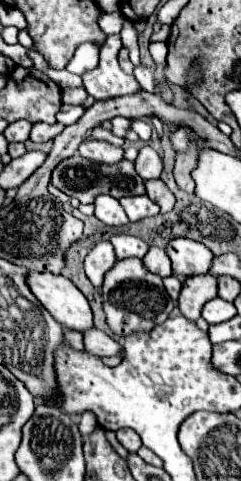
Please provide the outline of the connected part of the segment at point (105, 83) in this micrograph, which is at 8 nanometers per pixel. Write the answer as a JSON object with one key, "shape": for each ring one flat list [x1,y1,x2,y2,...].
{"shape":[[108,36,100,50,100,64,96,70,82,76,84,88,96,100,104,100,110,96,122,96,138,90,138,82,134,76,128,76,118,66,118,50,122,48,120,36]]}

